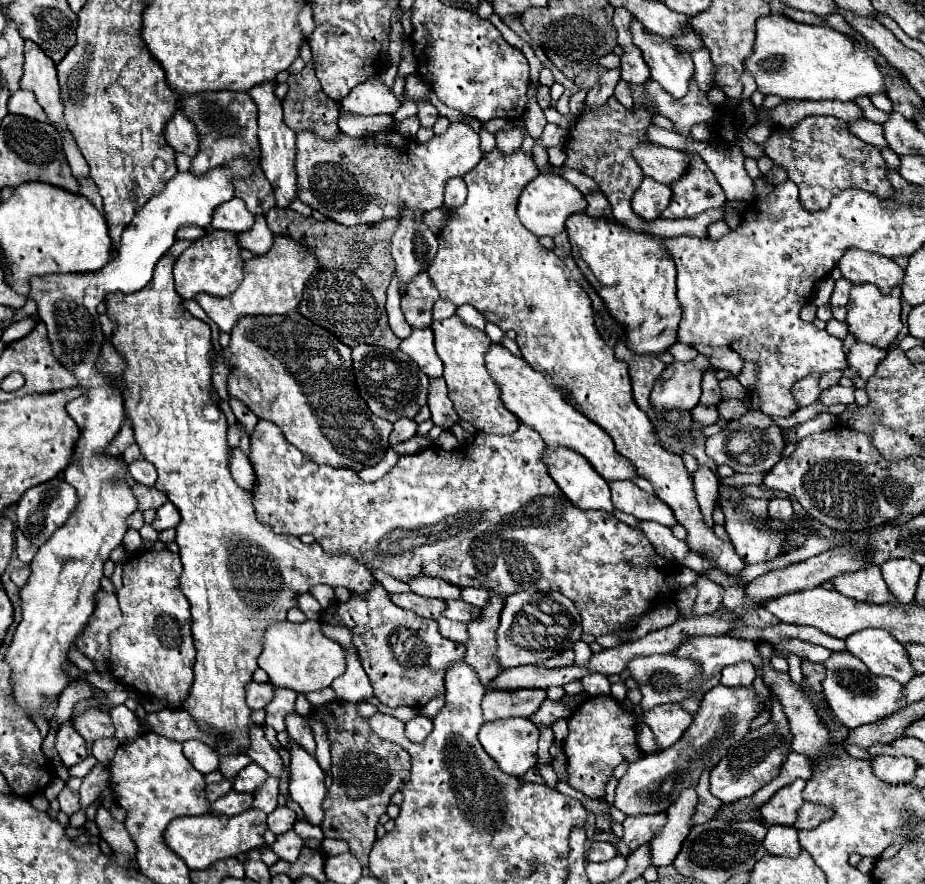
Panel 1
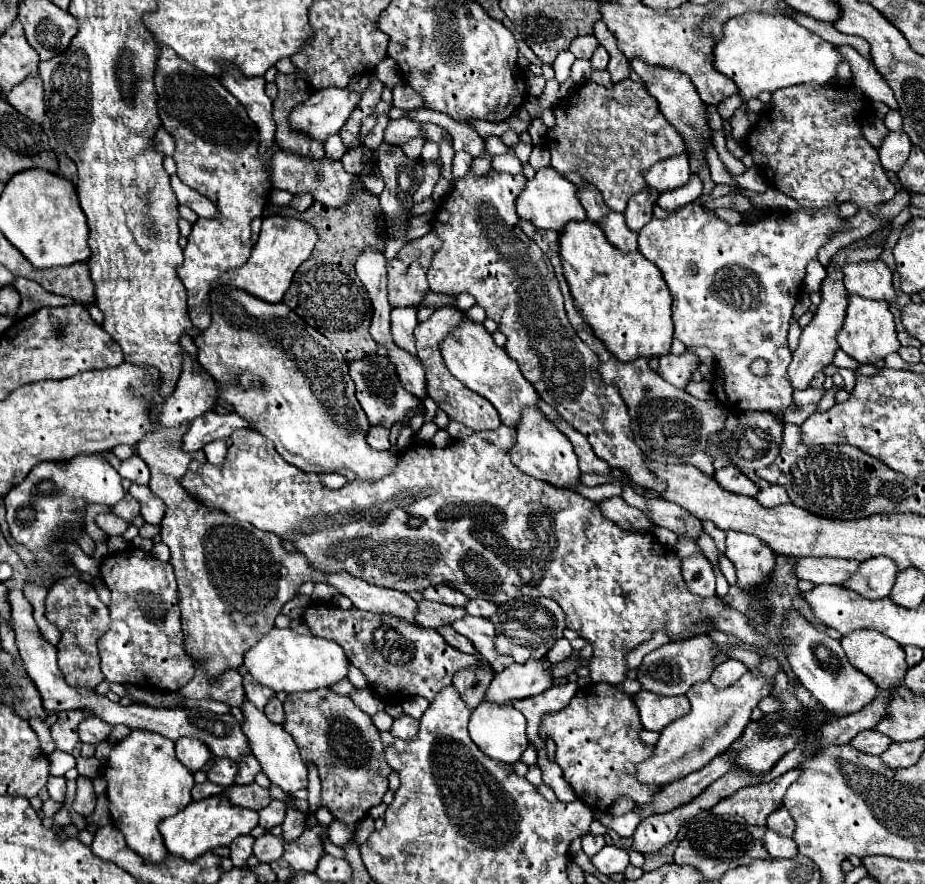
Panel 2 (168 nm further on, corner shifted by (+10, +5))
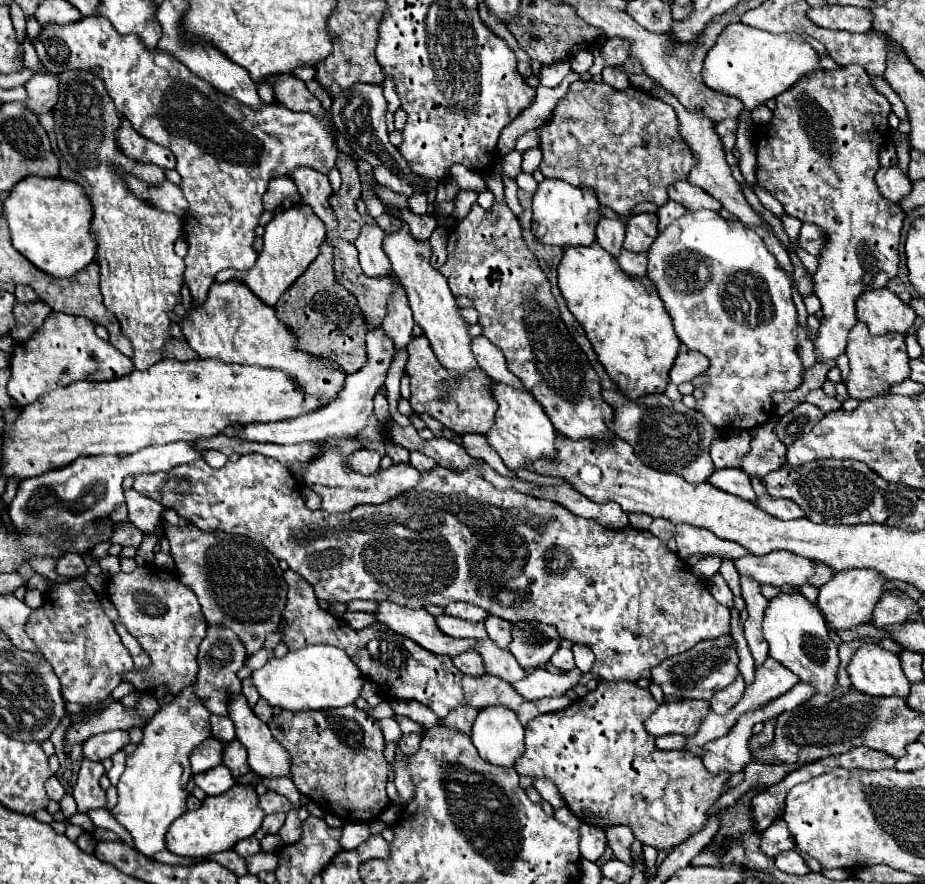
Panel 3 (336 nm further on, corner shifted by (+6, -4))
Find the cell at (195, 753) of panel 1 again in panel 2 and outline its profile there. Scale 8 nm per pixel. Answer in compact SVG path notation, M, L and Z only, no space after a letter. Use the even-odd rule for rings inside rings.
M189 737L175 741L175 753L177 759L185 763L185 767L189 767L189 771L199 771L213 757L211 751L207 751L205 743L199 743L199 739Z

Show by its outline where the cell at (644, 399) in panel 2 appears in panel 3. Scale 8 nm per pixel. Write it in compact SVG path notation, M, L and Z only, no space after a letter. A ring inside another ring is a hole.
M603 390L601 396L615 408L611 432L621 440L627 440L643 464L659 472L675 472L691 484L707 482L715 470L709 446L717 438L717 430L701 412L687 408L683 402L675 402L665 394L647 394L629 400L621 390Z

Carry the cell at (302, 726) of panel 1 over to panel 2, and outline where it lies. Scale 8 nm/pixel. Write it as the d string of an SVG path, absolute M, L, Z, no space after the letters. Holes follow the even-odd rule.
M277 697L269 699L269 703L267 703L267 707L263 709L263 713L267 715L269 721L273 721L273 723L283 723L283 717L285 717L285 713L283 713L283 703L281 703Z

